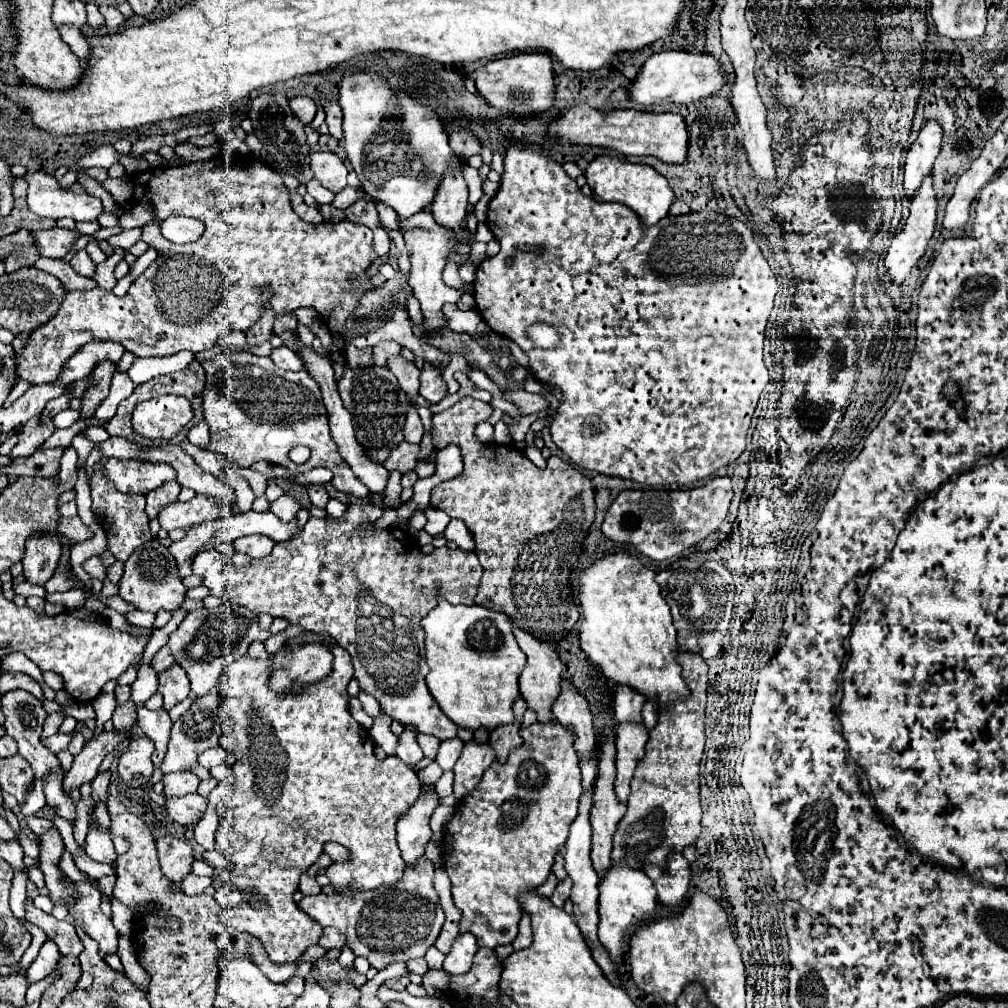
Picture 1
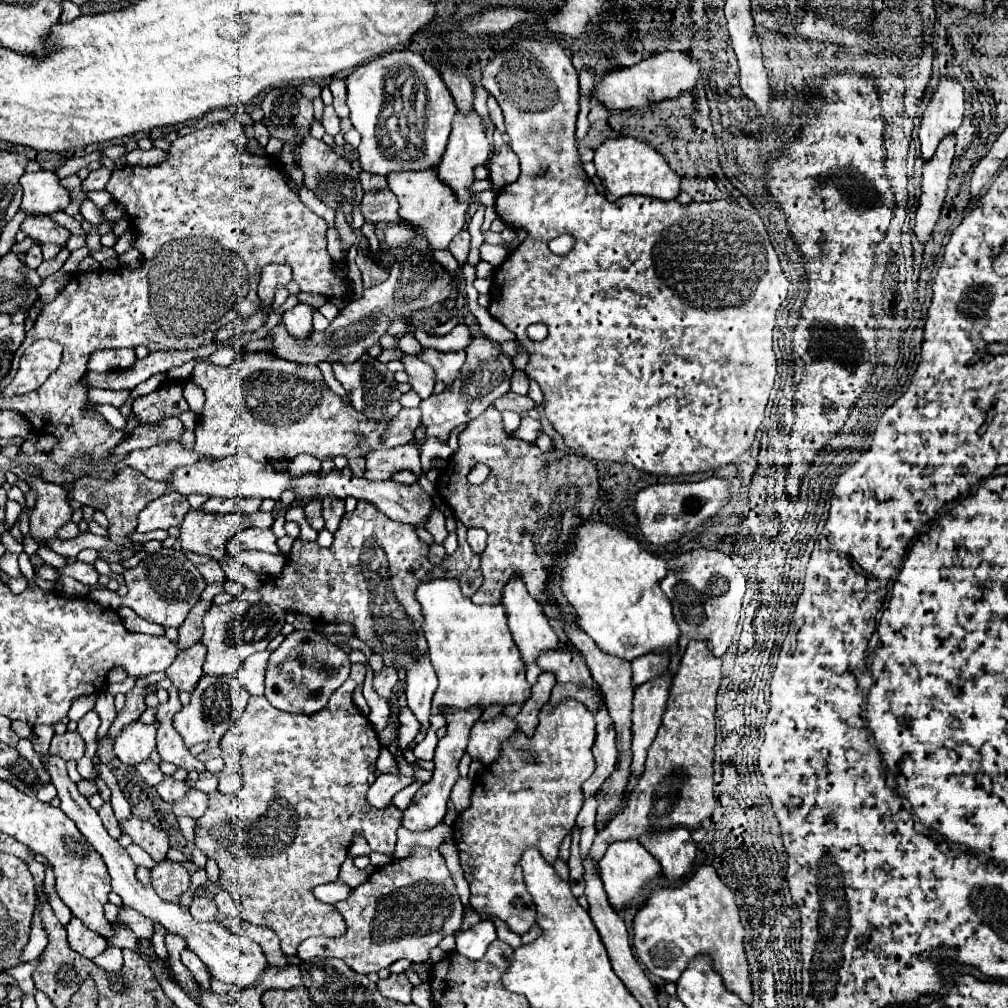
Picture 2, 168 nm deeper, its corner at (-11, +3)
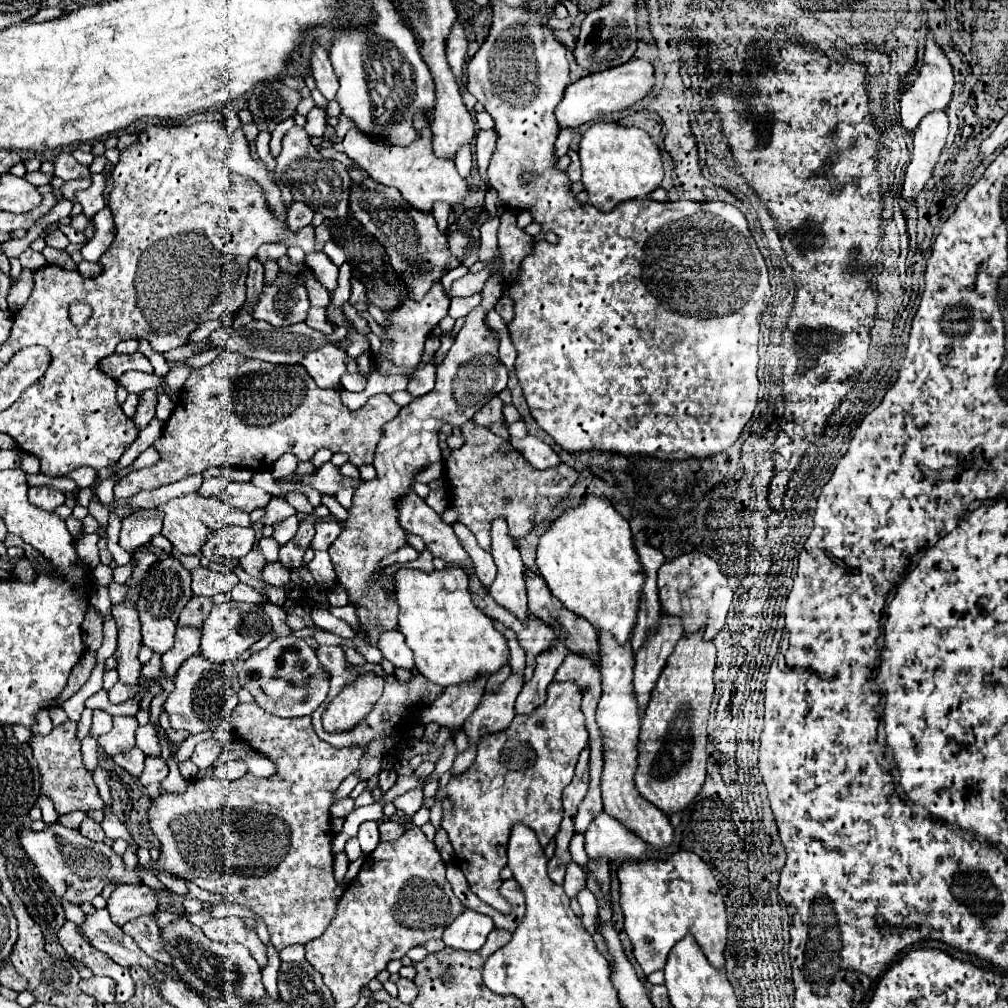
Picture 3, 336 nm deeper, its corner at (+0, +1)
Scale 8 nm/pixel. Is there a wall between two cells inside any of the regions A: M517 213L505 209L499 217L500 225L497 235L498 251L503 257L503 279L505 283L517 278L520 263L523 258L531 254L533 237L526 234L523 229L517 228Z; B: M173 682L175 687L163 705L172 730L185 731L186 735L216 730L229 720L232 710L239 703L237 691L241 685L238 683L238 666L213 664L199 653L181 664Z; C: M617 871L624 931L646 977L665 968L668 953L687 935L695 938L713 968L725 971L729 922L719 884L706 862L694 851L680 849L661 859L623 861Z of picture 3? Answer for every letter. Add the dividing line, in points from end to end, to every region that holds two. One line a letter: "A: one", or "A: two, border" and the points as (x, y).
A: one
B: one
C: one

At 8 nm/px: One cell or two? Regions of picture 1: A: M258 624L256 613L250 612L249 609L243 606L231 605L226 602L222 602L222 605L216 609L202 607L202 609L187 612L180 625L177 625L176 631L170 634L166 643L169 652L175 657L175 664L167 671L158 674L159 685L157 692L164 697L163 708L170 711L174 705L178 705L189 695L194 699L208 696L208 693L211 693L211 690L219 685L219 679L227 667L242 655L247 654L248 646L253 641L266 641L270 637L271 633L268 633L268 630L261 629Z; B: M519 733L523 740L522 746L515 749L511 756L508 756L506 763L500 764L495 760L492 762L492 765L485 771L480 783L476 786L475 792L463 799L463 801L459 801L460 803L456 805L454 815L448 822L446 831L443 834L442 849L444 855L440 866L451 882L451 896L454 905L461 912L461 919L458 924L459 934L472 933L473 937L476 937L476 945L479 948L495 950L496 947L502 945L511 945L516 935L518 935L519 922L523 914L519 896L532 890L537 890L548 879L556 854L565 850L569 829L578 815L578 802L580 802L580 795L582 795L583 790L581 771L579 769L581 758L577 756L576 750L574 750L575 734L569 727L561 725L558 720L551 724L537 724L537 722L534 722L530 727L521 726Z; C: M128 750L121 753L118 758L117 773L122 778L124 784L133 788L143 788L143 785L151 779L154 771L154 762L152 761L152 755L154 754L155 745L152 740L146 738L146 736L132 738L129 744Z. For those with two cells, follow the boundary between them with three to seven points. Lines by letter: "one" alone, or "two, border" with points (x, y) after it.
A: two, border (175, 664), (186, 674), (190, 684), (190, 694)
B: one
C: one

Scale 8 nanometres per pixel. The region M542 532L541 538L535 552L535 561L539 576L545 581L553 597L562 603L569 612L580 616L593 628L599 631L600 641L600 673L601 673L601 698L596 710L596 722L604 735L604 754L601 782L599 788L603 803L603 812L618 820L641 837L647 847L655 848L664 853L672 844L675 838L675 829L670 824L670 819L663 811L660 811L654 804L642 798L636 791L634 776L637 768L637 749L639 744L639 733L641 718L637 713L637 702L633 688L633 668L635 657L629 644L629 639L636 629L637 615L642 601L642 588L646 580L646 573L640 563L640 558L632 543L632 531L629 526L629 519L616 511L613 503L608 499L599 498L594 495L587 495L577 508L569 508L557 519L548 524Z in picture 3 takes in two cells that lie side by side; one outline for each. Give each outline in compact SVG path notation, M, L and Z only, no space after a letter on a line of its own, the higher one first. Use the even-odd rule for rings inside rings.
M587 495L577 508L560 512L559 517L550 522L546 529L549 528L548 532L542 532L535 552L539 576L547 584L552 596L569 612L587 620L597 631L610 633L618 644L625 646L636 629L642 588L646 580L646 573L632 543L629 519L621 516L608 499Z
M599 631L600 641L600 673L601 673L601 698L596 710L596 722L604 735L604 754L601 782L599 788L603 803L603 812L618 820L641 837L647 847L655 848L664 853L675 838L675 829L670 824L670 819L654 804L642 798L636 791L634 776L637 768L637 749L641 718L637 713L637 702L633 688L633 668L635 657L631 644L622 646L608 632Z

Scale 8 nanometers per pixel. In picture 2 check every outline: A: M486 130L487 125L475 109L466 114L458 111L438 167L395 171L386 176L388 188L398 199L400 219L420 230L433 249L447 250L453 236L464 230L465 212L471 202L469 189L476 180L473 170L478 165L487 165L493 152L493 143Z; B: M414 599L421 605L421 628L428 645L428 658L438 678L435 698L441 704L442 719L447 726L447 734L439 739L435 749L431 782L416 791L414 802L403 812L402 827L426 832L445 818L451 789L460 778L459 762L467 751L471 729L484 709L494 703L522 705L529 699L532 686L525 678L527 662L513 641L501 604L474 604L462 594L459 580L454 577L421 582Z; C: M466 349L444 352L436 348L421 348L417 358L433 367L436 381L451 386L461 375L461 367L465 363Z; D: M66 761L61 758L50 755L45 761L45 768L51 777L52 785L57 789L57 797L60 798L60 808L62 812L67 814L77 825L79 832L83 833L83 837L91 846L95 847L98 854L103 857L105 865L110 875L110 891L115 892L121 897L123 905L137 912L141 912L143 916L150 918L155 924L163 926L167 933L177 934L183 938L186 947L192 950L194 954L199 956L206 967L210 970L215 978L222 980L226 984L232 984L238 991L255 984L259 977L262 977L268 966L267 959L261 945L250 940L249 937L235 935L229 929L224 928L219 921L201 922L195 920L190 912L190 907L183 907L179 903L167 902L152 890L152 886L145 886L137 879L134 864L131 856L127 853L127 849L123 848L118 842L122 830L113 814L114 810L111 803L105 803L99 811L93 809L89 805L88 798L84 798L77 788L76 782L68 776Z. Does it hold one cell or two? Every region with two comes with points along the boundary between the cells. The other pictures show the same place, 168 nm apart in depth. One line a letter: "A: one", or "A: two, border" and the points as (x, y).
A: two, border (438, 167), (438, 177), (453, 190), (460, 200), (469, 200)
B: two, border (442, 707), (454, 705), (469, 708), (472, 705), (479, 705), (483, 709)
C: one
D: two, border (98, 811), (102, 826), (116, 839)

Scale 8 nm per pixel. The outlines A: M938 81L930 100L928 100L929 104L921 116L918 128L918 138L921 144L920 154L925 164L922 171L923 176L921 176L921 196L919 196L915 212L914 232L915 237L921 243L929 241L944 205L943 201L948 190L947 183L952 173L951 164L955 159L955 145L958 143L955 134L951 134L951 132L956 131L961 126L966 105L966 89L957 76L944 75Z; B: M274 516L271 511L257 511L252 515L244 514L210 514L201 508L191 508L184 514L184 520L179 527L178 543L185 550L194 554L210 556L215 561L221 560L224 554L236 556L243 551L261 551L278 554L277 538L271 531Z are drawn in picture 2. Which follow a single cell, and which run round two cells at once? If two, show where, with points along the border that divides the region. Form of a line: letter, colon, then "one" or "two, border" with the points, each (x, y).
A: two, border (950, 132), (938, 142), (934, 152), (925, 161)
B: two, border (270, 529), (268, 527), (256, 526), (241, 529), (226, 544), (226, 552)

